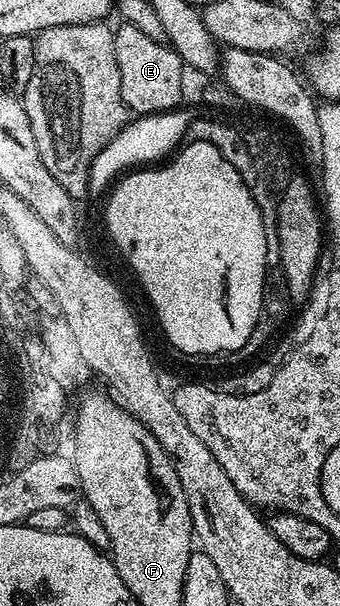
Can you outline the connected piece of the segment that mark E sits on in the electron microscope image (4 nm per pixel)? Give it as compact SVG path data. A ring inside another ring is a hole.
M127 24L117 25L114 30L114 60L118 60L118 76L122 76L122 100L128 105L133 115L161 114L164 111L174 111L181 105L180 93L184 90L184 61L178 56L167 41L150 40L138 28Z

